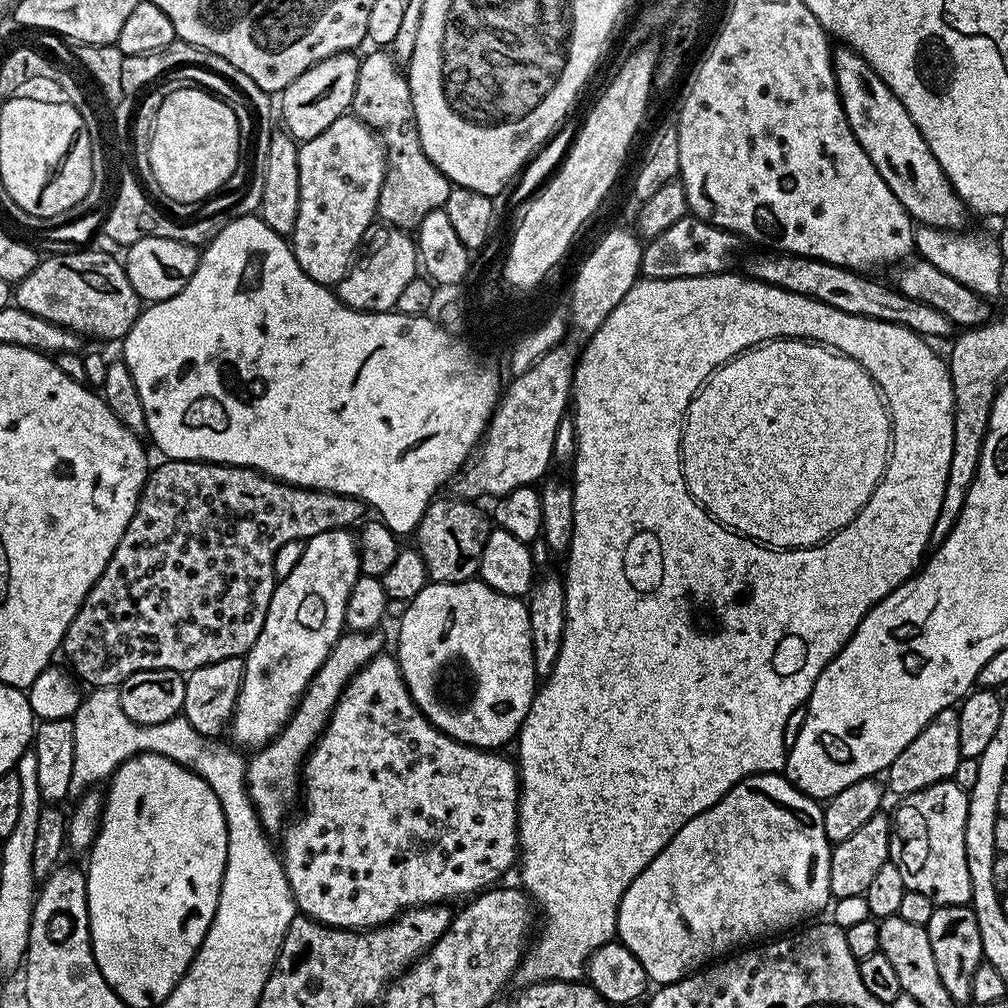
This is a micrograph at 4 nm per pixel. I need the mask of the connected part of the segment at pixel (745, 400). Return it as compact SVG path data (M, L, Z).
M768 340L739 352L725 362L718 371L708 375L696 392L696 397L684 411L684 427L680 430L680 468L684 471L684 481L692 497L725 528L773 550L813 548L846 527L859 514L862 506L866 506L870 494L874 494L884 476L891 443L892 422L888 419L884 397L870 374L866 374L858 362L810 340Z

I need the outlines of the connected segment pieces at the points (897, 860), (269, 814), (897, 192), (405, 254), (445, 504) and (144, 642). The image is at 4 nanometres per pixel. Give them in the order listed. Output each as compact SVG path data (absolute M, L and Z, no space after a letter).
M943 780L926 790L903 797L890 823L894 829L888 844L891 863L898 866L905 889L926 894L933 905L968 904L972 883L966 858L966 822L969 793L952 780Z
M376 630L366 632L345 631L338 642L330 650L326 662L314 674L314 678L306 686L302 698L297 702L292 716L286 726L273 740L264 747L255 749L247 757L248 769L246 782L248 793L254 802L254 810L258 814L260 824L269 834L279 833L289 819L288 811L297 807L298 797L302 792L302 769L309 752L315 746L320 735L324 733L336 703L344 693L344 687L373 660L381 655L380 635Z
M840 46L833 51L832 69L850 130L854 130L854 138L858 138L862 150L866 150L886 186L894 190L894 198L898 198L913 221L921 225L963 229L966 205L953 190L942 166L938 166L938 158L930 154L930 146L926 146L918 126L914 126L910 114L906 114L906 106L898 102L886 82L882 82L876 71L852 48Z
M376 226L365 235L362 247L352 261L352 267L340 283L335 285L334 291L347 308L359 312L391 312L395 309L403 288L417 274L415 239L407 231L399 228Z
M436 498L429 503L424 512L424 517L420 519L420 525L416 527L414 533L414 547L422 554L426 562L429 581L438 584L453 584L463 580L471 580L480 571L480 559L482 549L486 546L486 538L490 531L490 516L487 511L483 512L479 503L470 500L451 498L452 500L440 500Z
M165 459L163 463L157 468L155 465L149 471L144 488L140 491L134 518L130 518L130 526L126 526L110 562L106 562L106 570L86 594L78 614L74 614L64 635L62 656L72 663L71 671L81 681L89 680L92 688L119 686L126 678L130 678L130 674L138 674L138 670L174 670L187 674L210 662L222 662L222 658L247 656L258 634L262 634L262 622L266 622L266 610L276 589L277 581L273 577L272 567L278 550L288 542L303 541L326 530L351 529L359 525L366 516L363 500L355 500L352 496L343 496L337 492L320 492L316 488L296 488L292 484L274 480L262 472L255 472L252 468L239 468L233 464L210 464L203 460Z

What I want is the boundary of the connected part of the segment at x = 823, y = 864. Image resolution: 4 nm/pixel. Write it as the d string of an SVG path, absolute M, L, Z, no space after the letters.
M760 772L757 776L748 776L742 782L738 782L717 804L710 806L702 814L690 818L690 822L686 822L686 826L682 826L682 830L678 830L678 834L674 834L670 843L629 882L628 889L620 899L618 918L616 919L616 936L619 943L628 947L634 954L634 958L638 958L638 962L642 962L648 979L653 985L673 984L676 980L683 980L685 976L690 976L693 972L727 957L729 953L741 946L748 946L753 942L760 942L765 938L787 933L816 918L811 918L811 916L818 915L824 907L827 909L833 899L830 890L832 850L833 845L826 838L824 829L824 809L817 801L813 800L811 796L802 794L789 782L787 776L779 772Z

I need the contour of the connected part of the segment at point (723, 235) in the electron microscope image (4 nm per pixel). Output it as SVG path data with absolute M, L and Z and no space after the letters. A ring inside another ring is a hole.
M691 215L683 216L670 230L662 230L654 239L644 244L641 273L650 280L712 276L715 272L726 272L733 267L736 247L742 244L741 237Z

